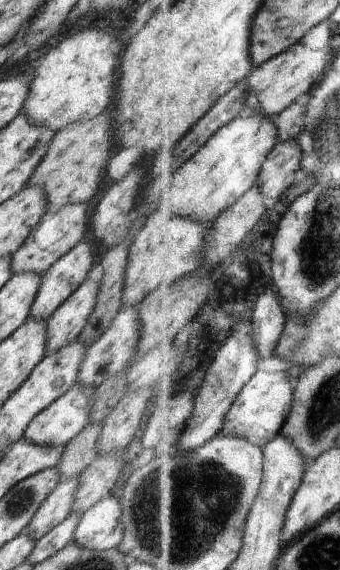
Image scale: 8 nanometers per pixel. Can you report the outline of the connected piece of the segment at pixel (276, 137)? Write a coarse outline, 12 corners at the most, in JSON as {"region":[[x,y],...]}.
{"region":[[238,117],[172,179],[163,215],[213,224],[261,179],[273,119]]}

